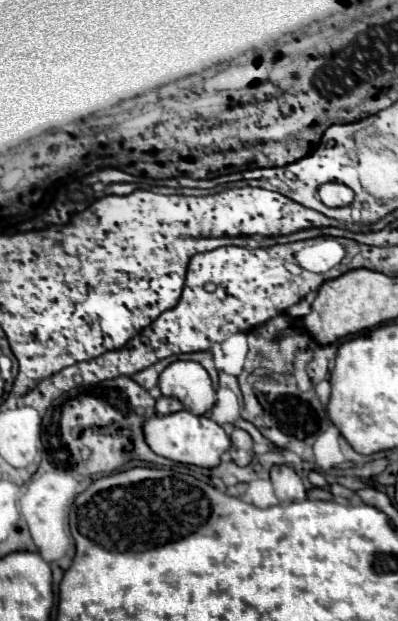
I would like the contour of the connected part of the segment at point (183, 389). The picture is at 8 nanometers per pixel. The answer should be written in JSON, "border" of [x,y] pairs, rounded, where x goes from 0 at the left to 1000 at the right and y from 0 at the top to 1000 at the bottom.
{"border":[[[437,581],[397,610],[412,639],[447,643],[487,668],[513,668],[538,655],[538,623],[528,604],[492,581]]]}

